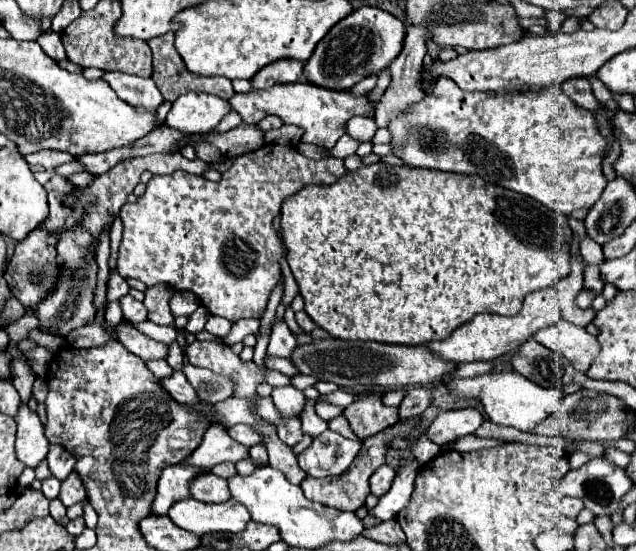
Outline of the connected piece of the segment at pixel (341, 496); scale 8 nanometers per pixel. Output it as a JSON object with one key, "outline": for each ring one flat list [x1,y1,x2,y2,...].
{"outline":[[418,417,414,419,408,419,408,421,400,421,384,431,380,431,378,435,372,435,368,437,364,443,362,443,362,449,360,449,356,459,352,461,348,471,344,471,344,475,338,475,336,479,312,479,312,477,306,477,300,487,304,491,304,495,310,499,310,501,316,501,320,505,328,505,328,507,334,507,334,509,340,509,340,511,356,511,364,505,368,493,370,493,370,485,368,485,368,479,370,475,380,467,384,465,384,453,388,451,386,443,390,439,398,439,398,437,406,437,410,431,412,431,412,425,418,421]]}

